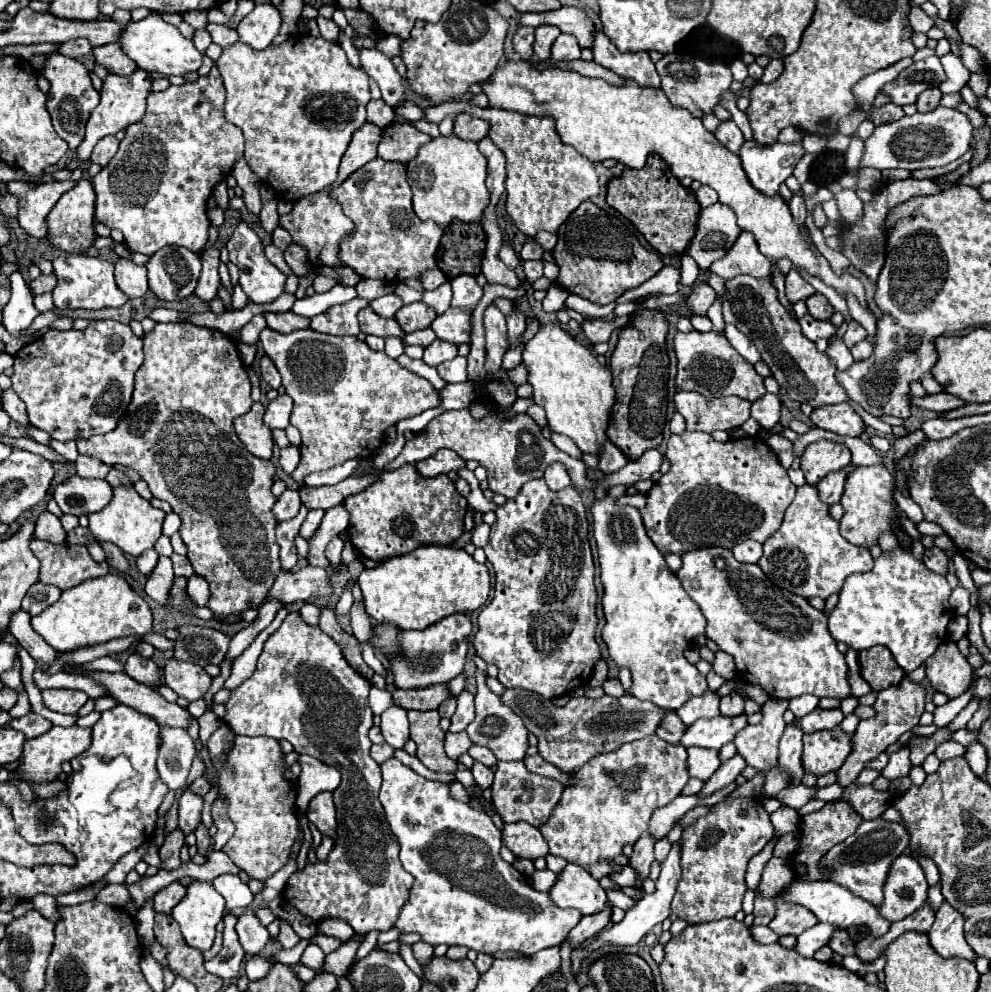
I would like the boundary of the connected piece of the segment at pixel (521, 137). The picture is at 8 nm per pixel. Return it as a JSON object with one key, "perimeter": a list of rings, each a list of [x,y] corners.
{"perimeter":[[[462,100],[462,102],[446,102],[428,108],[426,120],[438,124],[444,116],[456,116],[460,112],[468,112],[476,118],[490,122],[490,138],[506,154],[508,160],[506,212],[510,214],[518,230],[524,232],[528,238],[536,236],[540,230],[556,232],[584,200],[600,192],[594,164],[590,164],[572,146],[560,142],[552,118],[526,116],[502,108],[478,108]]]}

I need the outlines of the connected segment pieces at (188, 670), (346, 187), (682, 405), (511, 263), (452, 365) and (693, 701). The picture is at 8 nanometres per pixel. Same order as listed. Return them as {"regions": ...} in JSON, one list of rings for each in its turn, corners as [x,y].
{"regions":[[[[168,658],[164,664],[164,680],[168,688],[172,688],[178,696],[186,698],[188,702],[202,698],[212,682],[206,670],[198,664],[178,662],[174,658]]],[[[374,158],[360,170],[356,170],[348,180],[344,180],[338,188],[332,190],[332,196],[340,202],[346,216],[352,216],[356,230],[350,238],[346,238],[340,246],[340,258],[362,278],[376,278],[384,282],[404,282],[406,278],[418,280],[420,274],[428,268],[436,266],[436,250],[442,238],[442,228],[434,222],[422,222],[412,210],[412,192],[406,182],[406,166],[400,162],[386,162],[382,158]]],[[[676,392],[674,406],[684,416],[686,430],[730,430],[750,418],[750,402],[738,396],[706,398],[698,392]]],[[[502,246],[502,248],[500,248],[500,260],[502,260],[508,268],[512,268],[512,270],[520,264],[520,258],[516,256],[516,252],[514,252],[512,246]]],[[[456,356],[454,360],[442,362],[436,370],[438,370],[438,374],[440,374],[446,382],[466,382],[466,380],[468,380],[466,358],[462,358],[462,356]]],[[[706,690],[706,694],[698,696],[698,698],[690,698],[686,702],[686,706],[680,706],[676,710],[676,714],[680,716],[680,720],[690,726],[694,724],[698,718],[714,718],[720,714],[718,710],[718,704],[720,704],[720,696],[712,690]]]]}

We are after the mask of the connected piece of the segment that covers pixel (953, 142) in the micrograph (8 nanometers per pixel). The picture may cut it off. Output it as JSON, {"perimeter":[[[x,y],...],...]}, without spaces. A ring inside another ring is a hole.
{"perimeter":[[[938,106],[932,112],[926,112],[926,114],[916,112],[914,116],[904,116],[892,124],[878,126],[874,130],[874,134],[866,140],[862,166],[870,166],[876,170],[938,168],[938,166],[946,166],[946,164],[958,160],[962,154],[966,154],[970,150],[970,140],[972,140],[970,120],[964,114],[960,114],[958,110]]]}

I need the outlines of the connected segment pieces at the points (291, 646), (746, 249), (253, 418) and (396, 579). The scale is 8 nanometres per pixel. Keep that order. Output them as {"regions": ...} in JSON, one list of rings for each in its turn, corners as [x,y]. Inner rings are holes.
{"regions":[[[[290,612],[280,628],[266,640],[254,674],[238,688],[234,688],[230,698],[224,702],[224,722],[232,728],[234,734],[240,736],[270,736],[276,740],[280,736],[282,740],[288,740],[296,752],[310,754],[342,772],[342,784],[334,790],[334,806],[338,818],[336,844],[326,862],[308,862],[302,872],[294,872],[290,876],[284,890],[284,900],[312,920],[334,916],[346,920],[354,932],[384,932],[394,928],[414,878],[400,864],[398,842],[386,824],[384,810],[378,800],[382,778],[380,766],[368,754],[372,746],[368,730],[374,724],[374,714],[368,706],[368,692],[370,682],[348,666],[338,644],[320,628],[308,626],[298,612]]],[[[742,230],[728,254],[710,266],[710,272],[722,278],[734,278],[740,274],[766,278],[770,274],[770,260],[758,250],[754,236]]],[[[254,402],[252,410],[244,416],[238,416],[234,420],[234,430],[238,434],[238,438],[242,440],[242,444],[258,458],[270,460],[272,458],[272,448],[274,448],[274,440],[272,440],[272,432],[270,428],[262,422],[264,418],[264,406],[262,402]]],[[[420,546],[418,550],[384,560],[358,578],[364,594],[366,612],[378,622],[394,622],[404,630],[422,630],[438,620],[462,612],[472,614],[490,594],[490,576],[484,564],[478,564],[464,550],[450,546]]]]}

